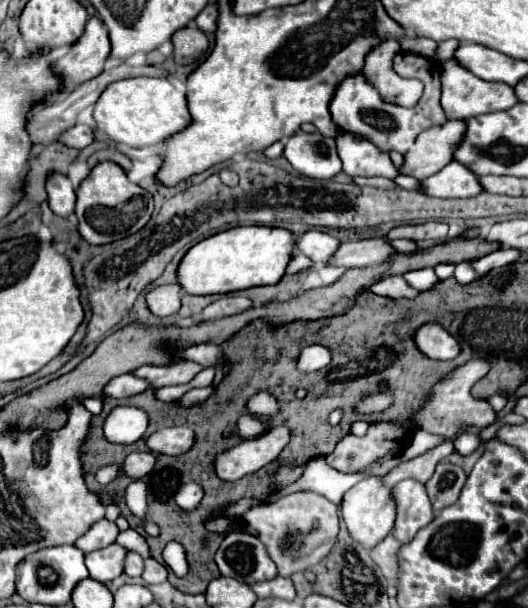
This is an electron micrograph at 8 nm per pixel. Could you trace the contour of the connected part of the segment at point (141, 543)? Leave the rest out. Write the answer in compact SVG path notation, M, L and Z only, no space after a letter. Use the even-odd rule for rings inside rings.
M133 528L123 530L123 532L117 536L117 542L119 542L121 546L127 546L127 550L131 550L131 552L139 552L141 556L147 556L147 554L149 554L147 544L145 544L145 538L143 538L137 530L133 530Z

